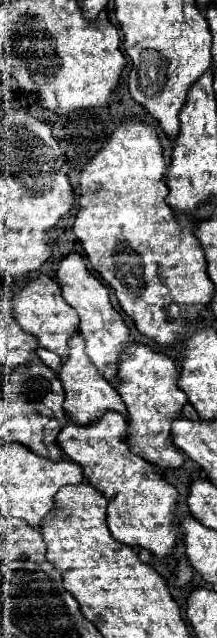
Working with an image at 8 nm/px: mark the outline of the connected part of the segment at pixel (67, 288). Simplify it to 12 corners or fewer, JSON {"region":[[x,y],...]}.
{"region":[[84,257],[58,259],[56,281],[80,317],[86,355],[110,383],[130,329]]}

